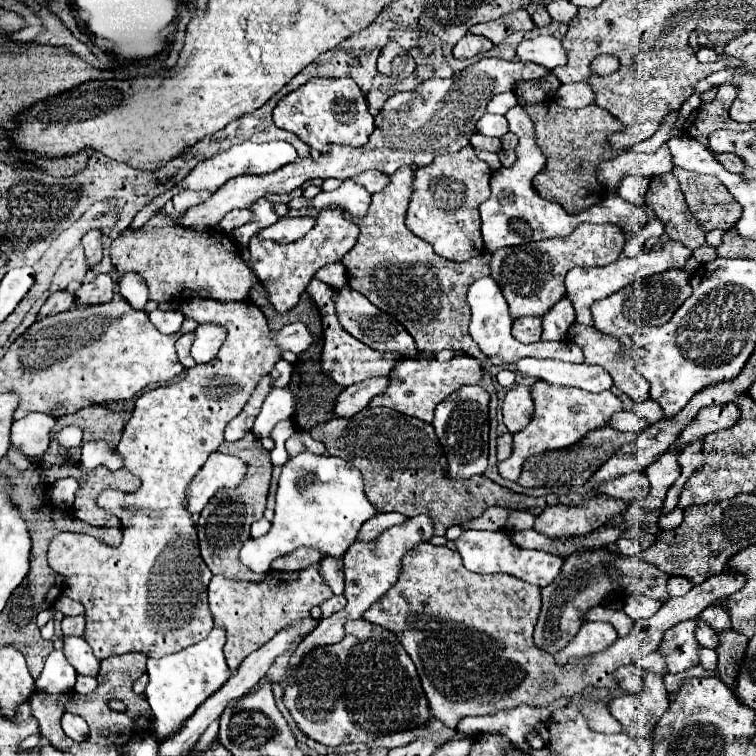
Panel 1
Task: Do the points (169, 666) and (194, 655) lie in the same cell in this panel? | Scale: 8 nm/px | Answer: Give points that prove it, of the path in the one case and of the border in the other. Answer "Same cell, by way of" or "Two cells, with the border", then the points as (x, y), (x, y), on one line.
Same cell, by way of (181, 656)

